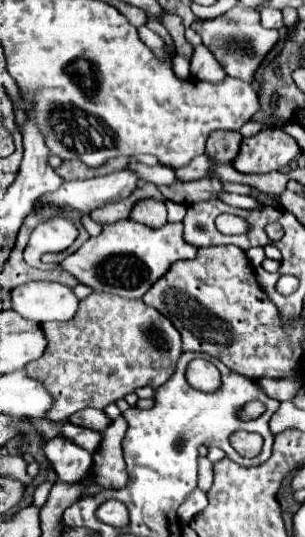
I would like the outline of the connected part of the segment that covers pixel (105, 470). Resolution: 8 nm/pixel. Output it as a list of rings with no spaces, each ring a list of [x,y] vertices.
[[[119,416],[111,422],[111,426],[103,432],[101,450],[93,454],[95,458],[95,474],[97,482],[105,488],[123,488],[127,484],[127,468],[121,454],[121,440],[127,432],[127,420]]]

